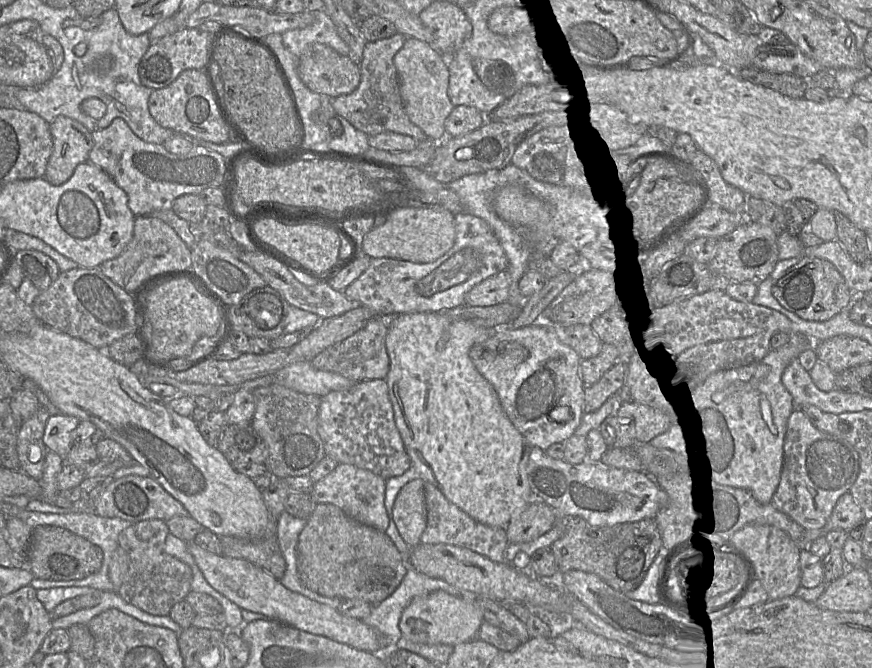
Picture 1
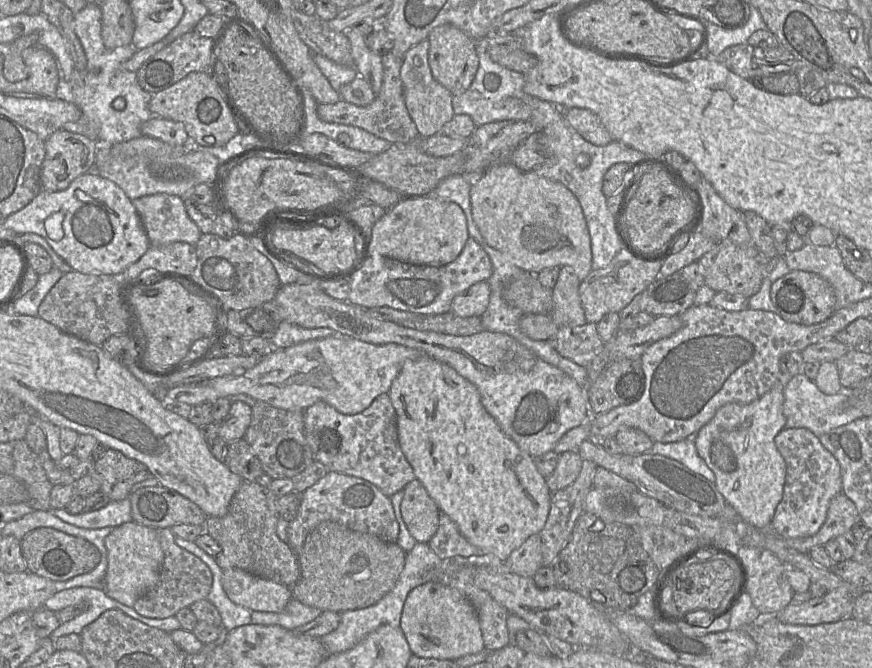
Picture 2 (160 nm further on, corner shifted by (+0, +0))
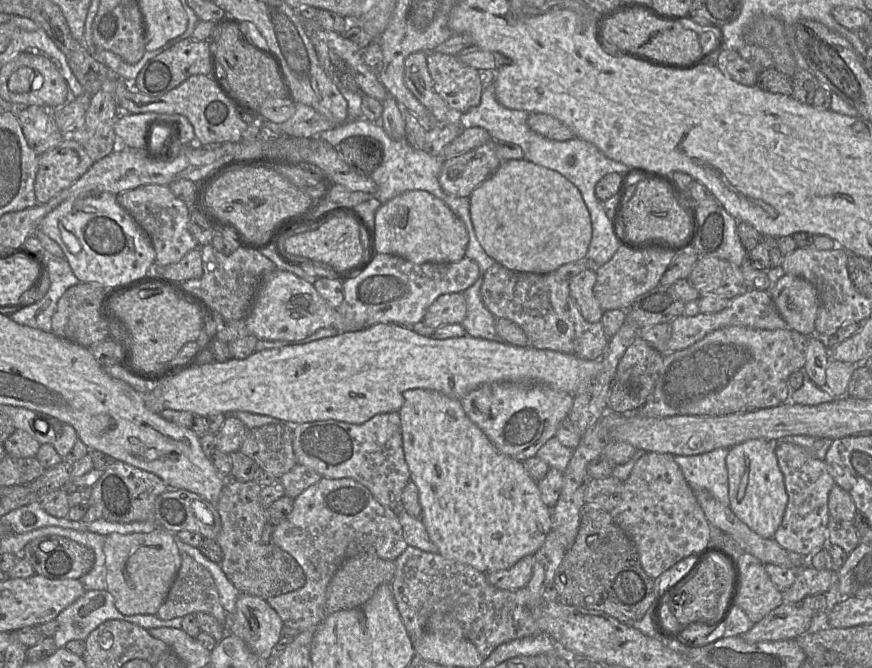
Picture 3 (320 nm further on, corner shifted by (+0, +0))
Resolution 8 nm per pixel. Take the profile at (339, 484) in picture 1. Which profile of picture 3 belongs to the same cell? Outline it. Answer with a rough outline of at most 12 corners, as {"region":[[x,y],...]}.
{"region":[[230,477],[220,567],[298,631],[359,554],[408,547],[397,511],[352,478],[294,499],[271,542],[262,487]]}

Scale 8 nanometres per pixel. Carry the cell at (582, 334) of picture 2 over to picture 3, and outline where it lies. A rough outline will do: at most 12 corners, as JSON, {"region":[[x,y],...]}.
{"region":[[496,262],[481,296],[529,346],[600,359],[609,338],[569,281]]}

